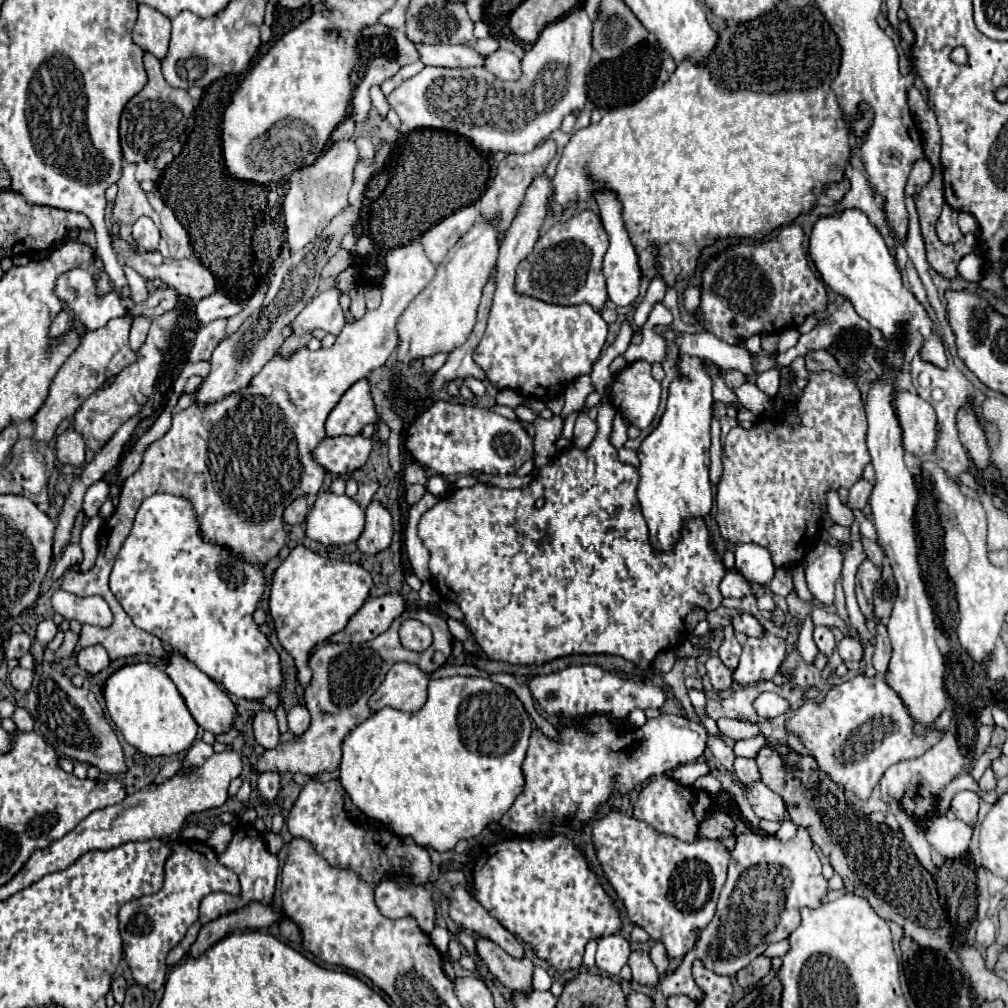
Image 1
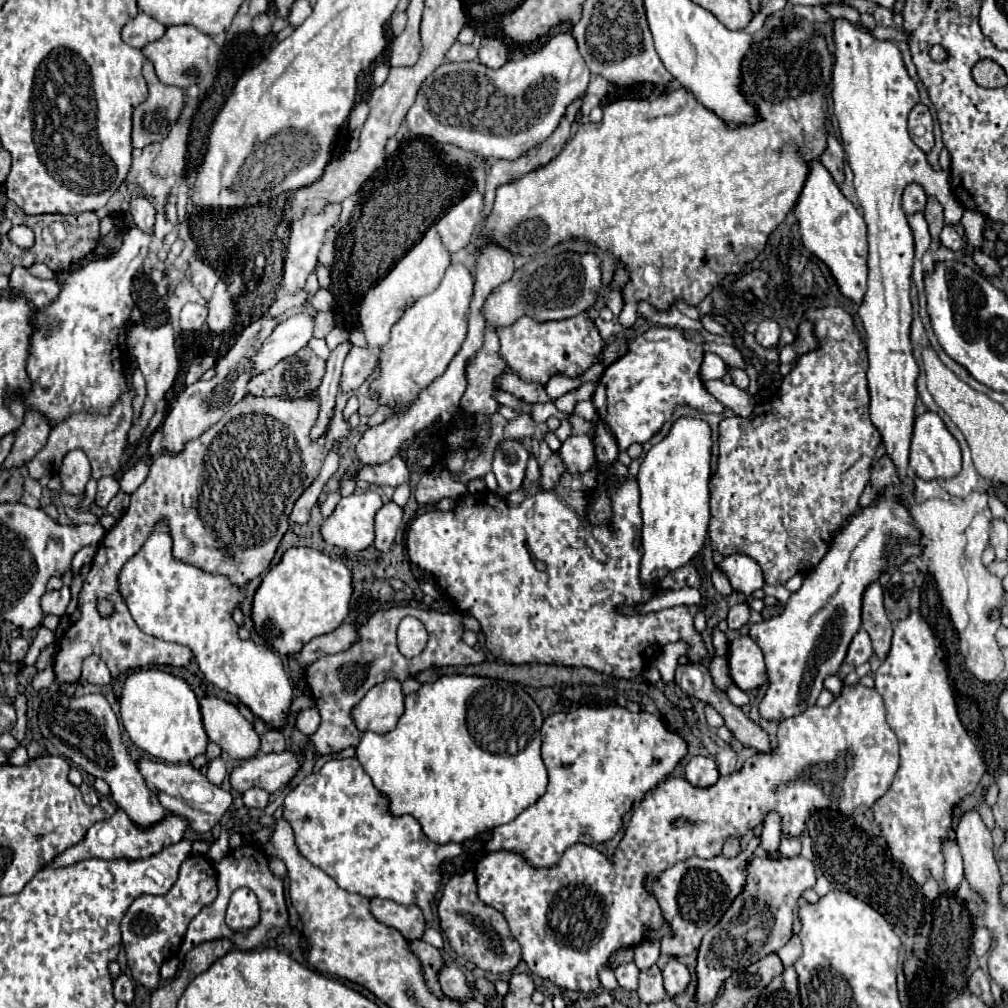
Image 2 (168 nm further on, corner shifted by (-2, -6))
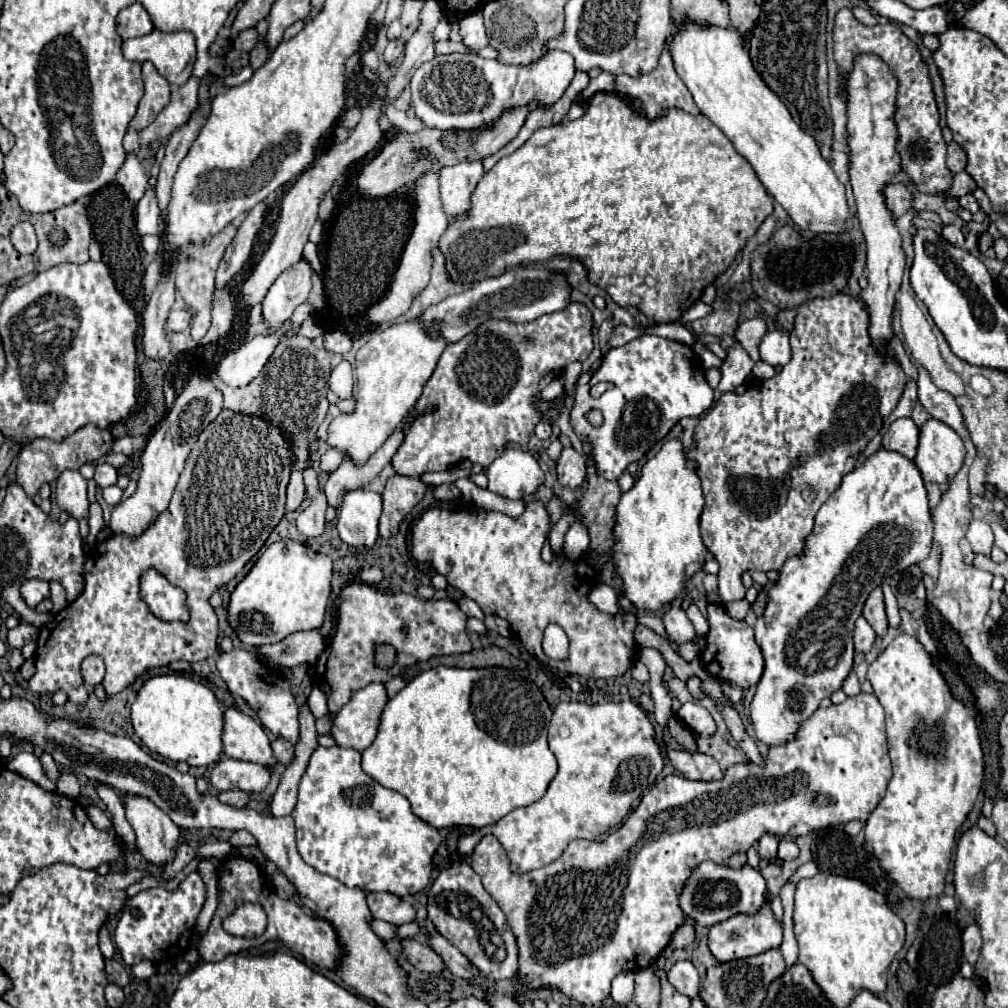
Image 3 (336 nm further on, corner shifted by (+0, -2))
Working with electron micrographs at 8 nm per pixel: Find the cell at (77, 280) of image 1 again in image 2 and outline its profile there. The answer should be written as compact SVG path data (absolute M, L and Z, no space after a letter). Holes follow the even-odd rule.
M16 266L10 274L10 286L12 290L22 296L26 296L28 300L32 300L32 304L36 308L46 308L50 306L60 290L62 290L62 282L58 278L52 278L52 280L40 280L40 278L34 278L30 276L30 272L22 266Z

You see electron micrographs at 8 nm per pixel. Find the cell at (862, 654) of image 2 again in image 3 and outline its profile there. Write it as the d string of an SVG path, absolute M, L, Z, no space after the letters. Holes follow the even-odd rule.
M860 616L856 620L856 628L854 628L854 646L856 646L856 652L868 652L872 648L872 644L874 644L874 638L876 638L876 632L864 620L864 616Z

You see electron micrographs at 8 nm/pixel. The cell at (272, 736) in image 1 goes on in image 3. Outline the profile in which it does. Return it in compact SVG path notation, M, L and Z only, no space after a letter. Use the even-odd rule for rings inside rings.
M276 738L272 742L272 750L274 750L274 756L278 758L280 764L284 764L284 766L292 764L292 760L294 760L294 746L290 742L286 742L284 738Z

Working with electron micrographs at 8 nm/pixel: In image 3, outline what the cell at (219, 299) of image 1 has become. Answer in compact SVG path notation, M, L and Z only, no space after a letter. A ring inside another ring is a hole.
M172 310L166 320L166 332L182 332L190 326L190 312L188 310Z

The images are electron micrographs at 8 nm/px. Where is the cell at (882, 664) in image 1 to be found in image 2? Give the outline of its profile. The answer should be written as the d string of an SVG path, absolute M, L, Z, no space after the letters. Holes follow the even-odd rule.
M872 582L862 596L862 628L870 634L874 654L884 660L892 642L892 624L882 604L882 586Z

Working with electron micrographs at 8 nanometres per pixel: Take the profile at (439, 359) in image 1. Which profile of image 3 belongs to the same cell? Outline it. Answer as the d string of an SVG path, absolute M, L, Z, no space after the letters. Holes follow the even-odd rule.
M334 452L334 454L322 454L320 456L320 472L334 472L340 464L342 464L342 454L338 454L338 452Z

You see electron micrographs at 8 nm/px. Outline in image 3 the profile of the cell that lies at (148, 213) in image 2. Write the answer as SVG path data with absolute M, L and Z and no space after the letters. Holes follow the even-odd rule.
M134 152L126 154L126 160L124 160L122 168L118 170L118 182L132 202L138 202L142 198L142 194L146 192L148 176L144 172L140 158Z

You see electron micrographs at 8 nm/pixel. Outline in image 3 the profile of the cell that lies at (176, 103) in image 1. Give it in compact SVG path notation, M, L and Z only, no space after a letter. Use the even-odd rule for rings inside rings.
M152 62L142 64L142 80L144 80L144 96L138 104L138 112L130 122L130 128L142 130L154 122L154 118L168 106L170 102L170 84L162 78Z

